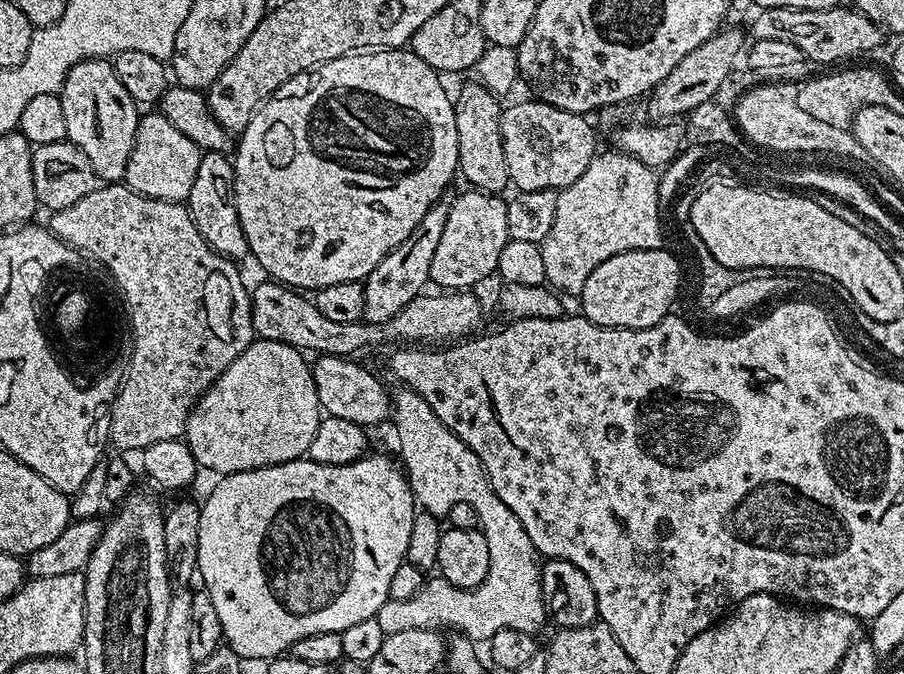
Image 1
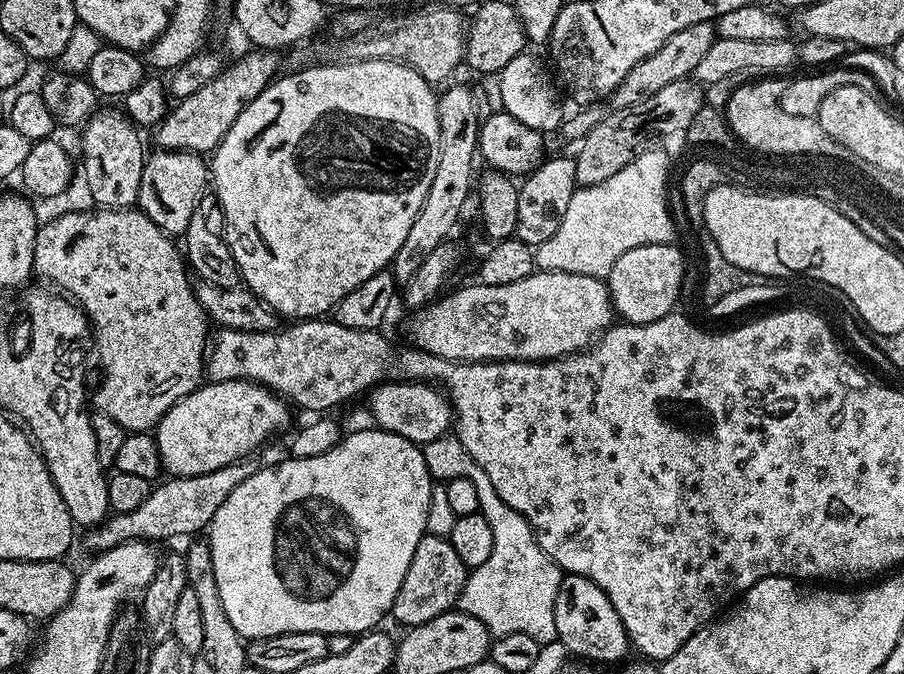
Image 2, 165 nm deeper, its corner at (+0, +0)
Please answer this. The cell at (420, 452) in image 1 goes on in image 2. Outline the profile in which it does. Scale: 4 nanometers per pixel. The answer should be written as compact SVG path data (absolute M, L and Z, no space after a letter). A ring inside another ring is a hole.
M445 434L434 442L423 445L428 472L433 481L447 482L454 478L470 478L478 489L480 513L490 522L490 530L494 530L494 550L482 566L471 569L468 581L458 601L459 611L470 614L486 626L493 638L506 634L530 634L530 638L548 644L556 639L554 626L554 602L558 598L558 586L562 579L562 569L548 557L538 546L531 526L514 510L514 506L506 506L494 490L490 478L476 464L474 458L457 440L455 435Z

